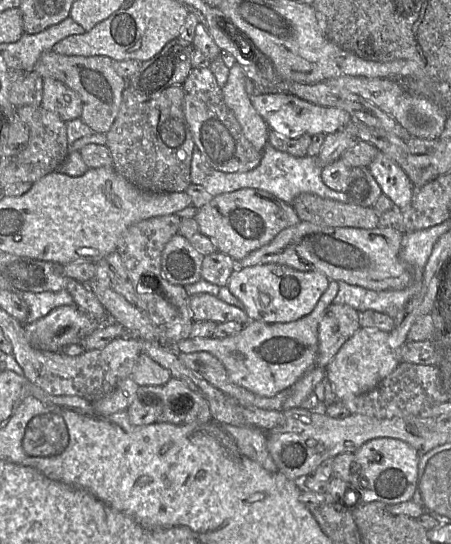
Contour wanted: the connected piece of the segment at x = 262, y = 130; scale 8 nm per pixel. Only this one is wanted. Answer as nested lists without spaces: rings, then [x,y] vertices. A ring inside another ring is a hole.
[[[235,63],[229,68],[227,82],[221,89],[224,101],[239,122],[245,138],[262,152],[268,143],[270,129],[251,103],[245,88],[246,80],[243,67]]]

